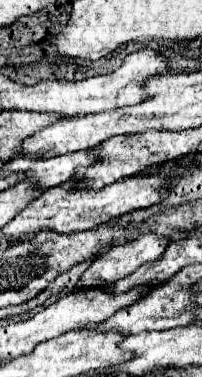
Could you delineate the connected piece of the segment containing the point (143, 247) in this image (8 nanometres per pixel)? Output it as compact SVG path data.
M141 236L133 244L125 244L125 248L113 248L113 252L105 252L101 260L95 260L79 278L77 288L99 288L103 284L113 284L127 274L135 272L141 264L153 262L167 248L169 240L161 240L159 236Z

